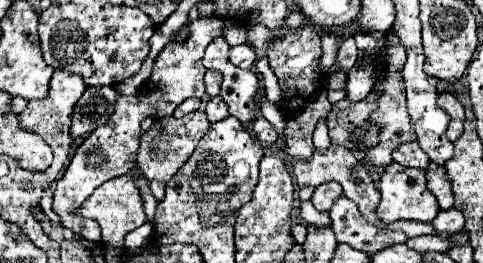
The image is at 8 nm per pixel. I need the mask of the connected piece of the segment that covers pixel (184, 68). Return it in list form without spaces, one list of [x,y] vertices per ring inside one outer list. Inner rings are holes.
[[[198,18],[194,22],[188,22],[188,38],[182,42],[172,40],[164,50],[158,54],[154,62],[148,88],[144,92],[138,92],[134,96],[120,96],[116,102],[116,110],[112,112],[110,120],[104,126],[98,126],[90,136],[84,138],[84,142],[78,146],[76,154],[70,160],[70,166],[66,168],[64,176],[56,182],[54,190],[54,210],[60,214],[62,224],[70,228],[74,234],[80,234],[82,238],[90,242],[102,242],[100,226],[94,220],[88,220],[80,216],[82,202],[110,178],[126,174],[134,162],[136,162],[136,150],[138,150],[138,136],[141,135],[140,122],[146,116],[158,118],[158,116],[170,116],[174,108],[184,102],[186,98],[202,98],[204,96],[204,72],[202,56],[206,46],[224,34],[224,20],[222,18]]]

